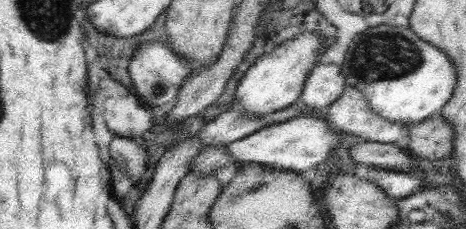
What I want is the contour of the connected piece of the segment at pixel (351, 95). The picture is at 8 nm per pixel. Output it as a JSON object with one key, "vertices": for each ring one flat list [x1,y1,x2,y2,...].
{"vertices":[[348,85,342,88,342,94,327,106,322,115,336,131,351,134,362,141,393,144,398,138,407,136,406,126,374,114,362,93]]}

